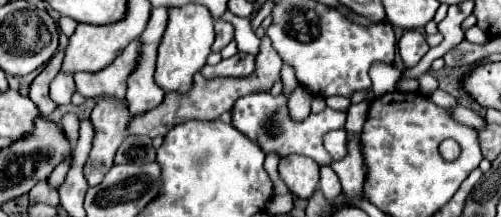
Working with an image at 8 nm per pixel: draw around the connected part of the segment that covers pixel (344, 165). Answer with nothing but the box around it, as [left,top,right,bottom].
[330,134,365,196]

